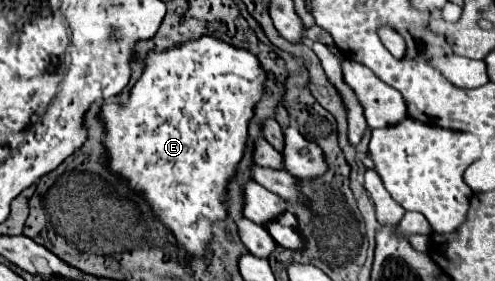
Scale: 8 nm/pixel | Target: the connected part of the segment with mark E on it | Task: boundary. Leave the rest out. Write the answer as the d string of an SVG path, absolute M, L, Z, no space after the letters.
M215 37L193 39L163 53L151 51L143 61L145 71L131 89L127 107L117 103L103 105L101 115L105 121L105 145L111 171L143 193L159 219L173 231L181 247L191 255L203 255L205 245L213 237L213 221L225 219L227 215L227 207L221 199L229 177L233 177L239 159L243 157L247 123L253 117L253 107L261 101L265 73L249 51L231 47Z

